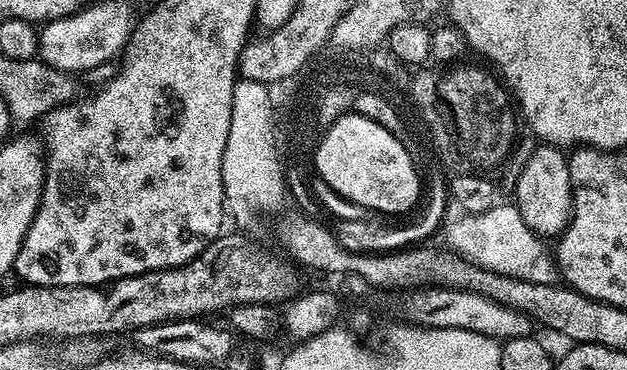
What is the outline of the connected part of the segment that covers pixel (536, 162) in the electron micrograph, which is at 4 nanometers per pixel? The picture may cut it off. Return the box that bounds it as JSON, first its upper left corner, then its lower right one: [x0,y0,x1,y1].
[515,145,573,237]

